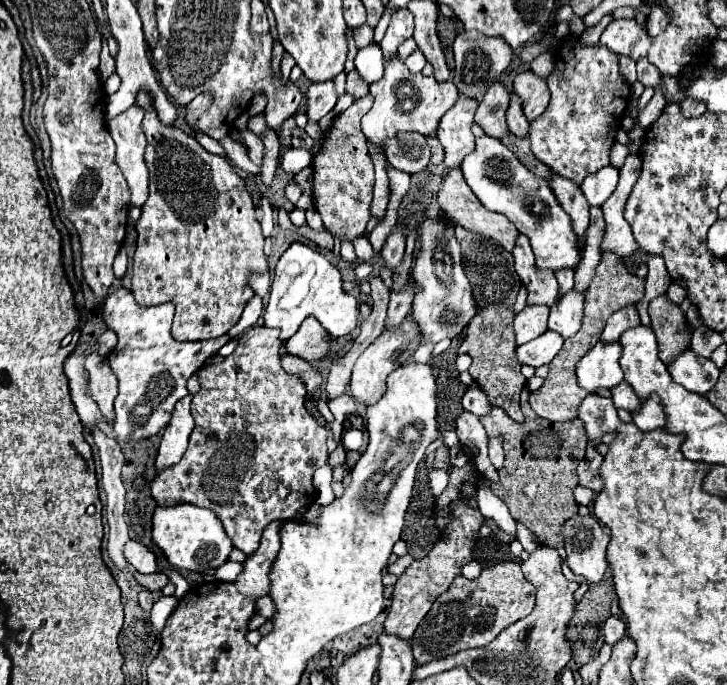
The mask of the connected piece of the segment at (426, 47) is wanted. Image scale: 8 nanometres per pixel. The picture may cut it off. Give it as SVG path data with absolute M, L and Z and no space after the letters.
M411 1L409 11L415 15L415 41L427 61L435 67L435 79L447 81L449 67L437 37L437 3L435 1Z

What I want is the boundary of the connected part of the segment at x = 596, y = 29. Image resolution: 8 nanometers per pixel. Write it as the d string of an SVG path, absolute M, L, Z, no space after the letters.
M611 14L604 16L596 26L585 29L585 31L577 38L577 40L587 45L598 44L603 30L611 21Z

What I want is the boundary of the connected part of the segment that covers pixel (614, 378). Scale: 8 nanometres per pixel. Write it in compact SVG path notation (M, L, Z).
M599 341L579 363L577 377L579 385L587 393L597 393L599 389L613 389L623 381L623 371L619 367L619 343Z

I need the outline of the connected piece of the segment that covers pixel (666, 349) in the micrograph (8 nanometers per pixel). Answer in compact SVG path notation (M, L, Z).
M659 295L649 301L649 317L659 343L659 359L669 365L691 345L691 329L685 311L667 295Z

